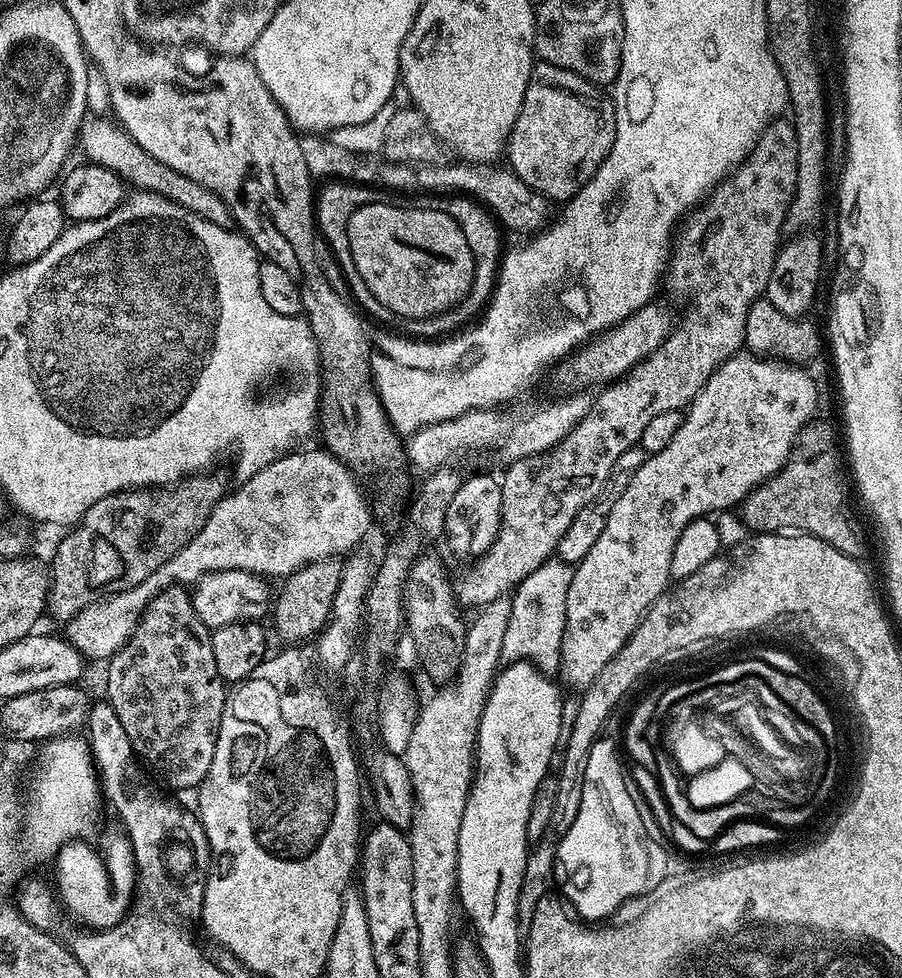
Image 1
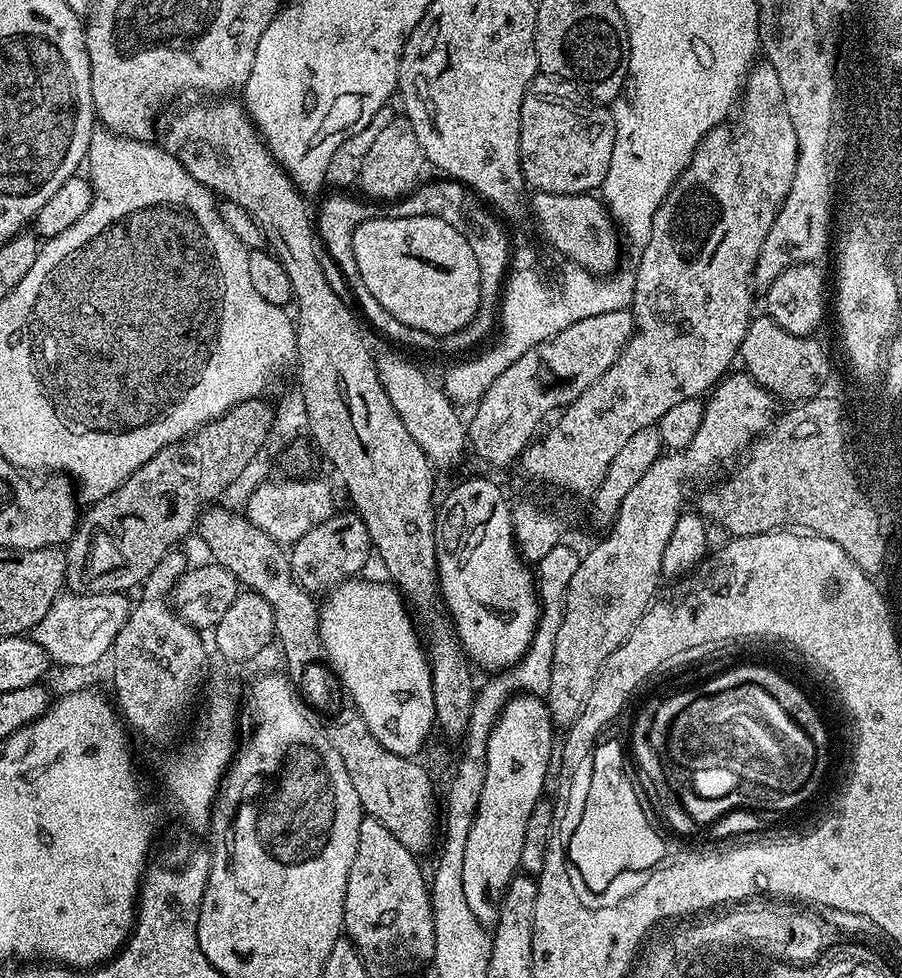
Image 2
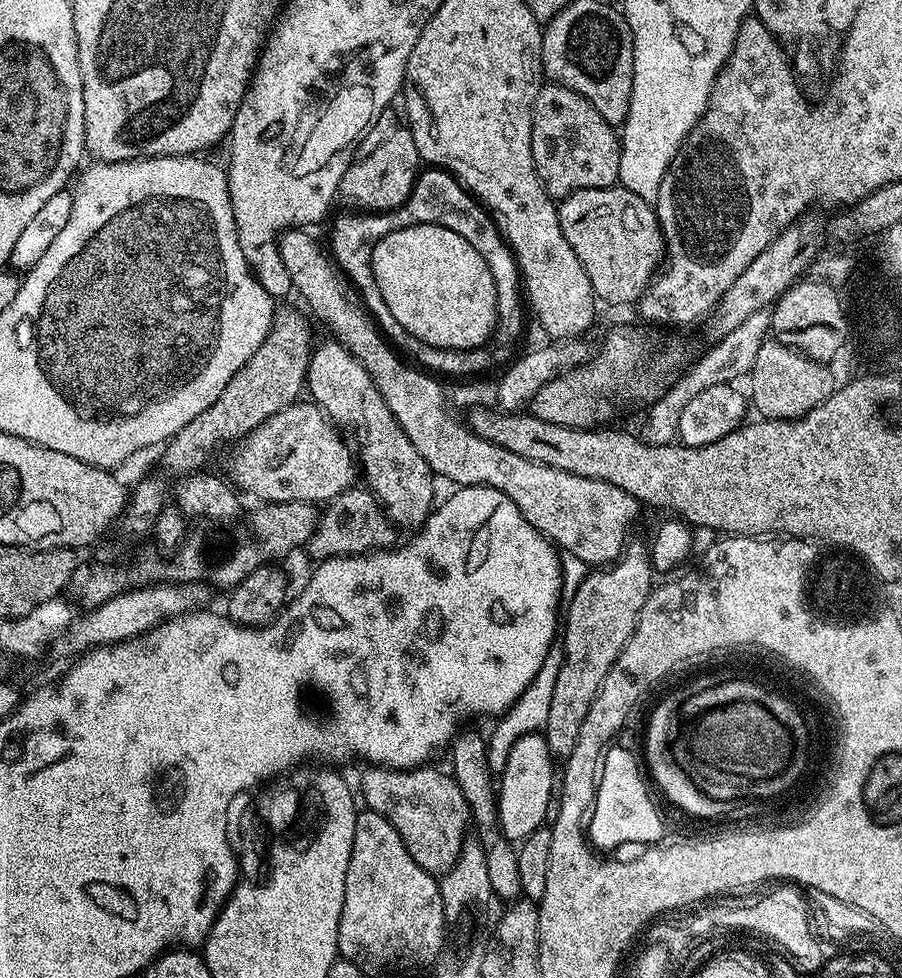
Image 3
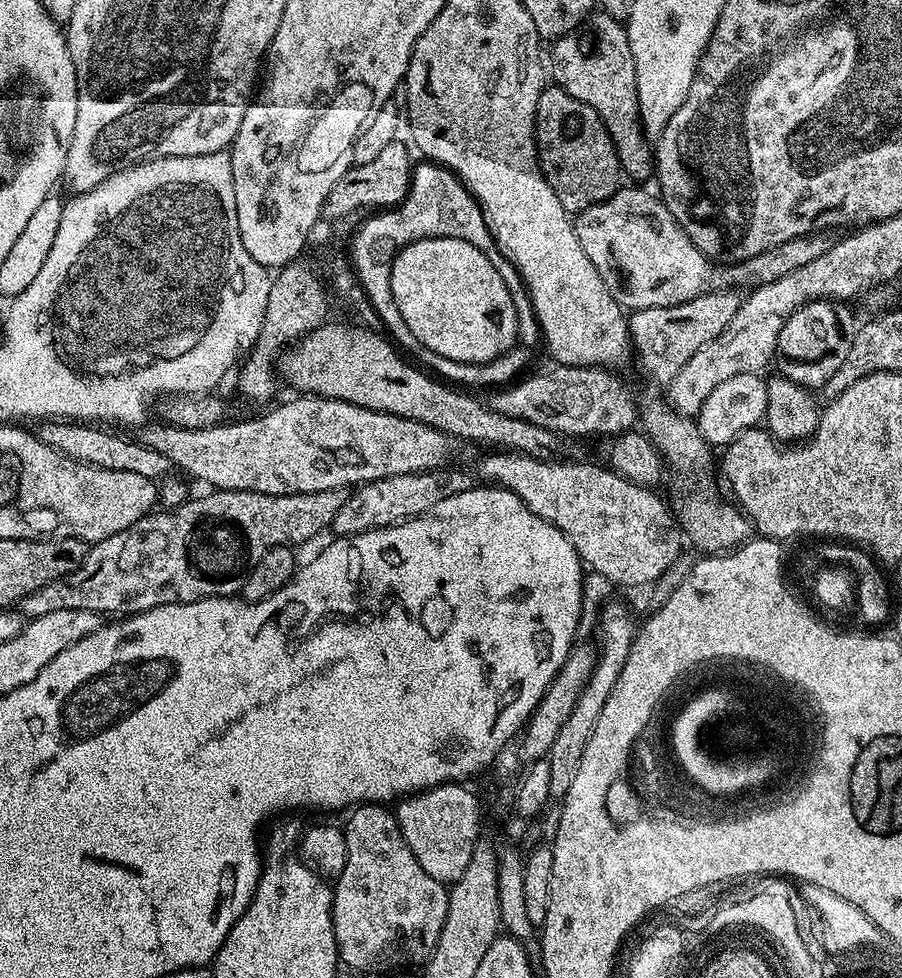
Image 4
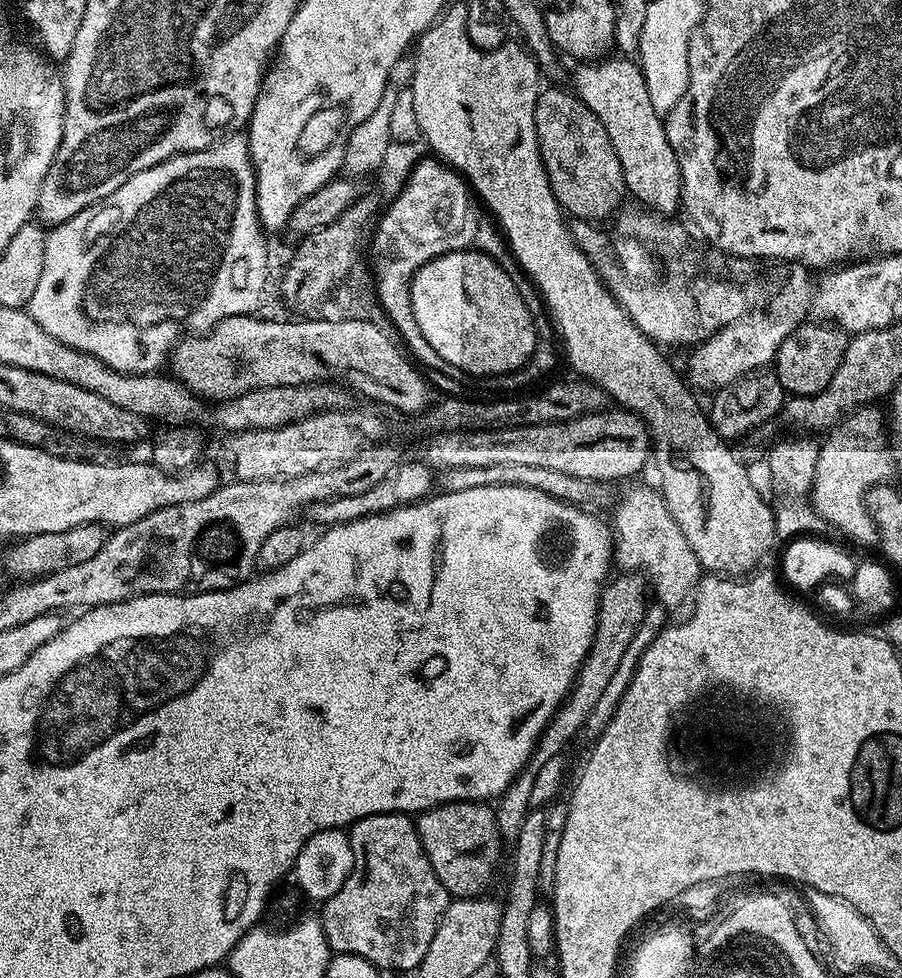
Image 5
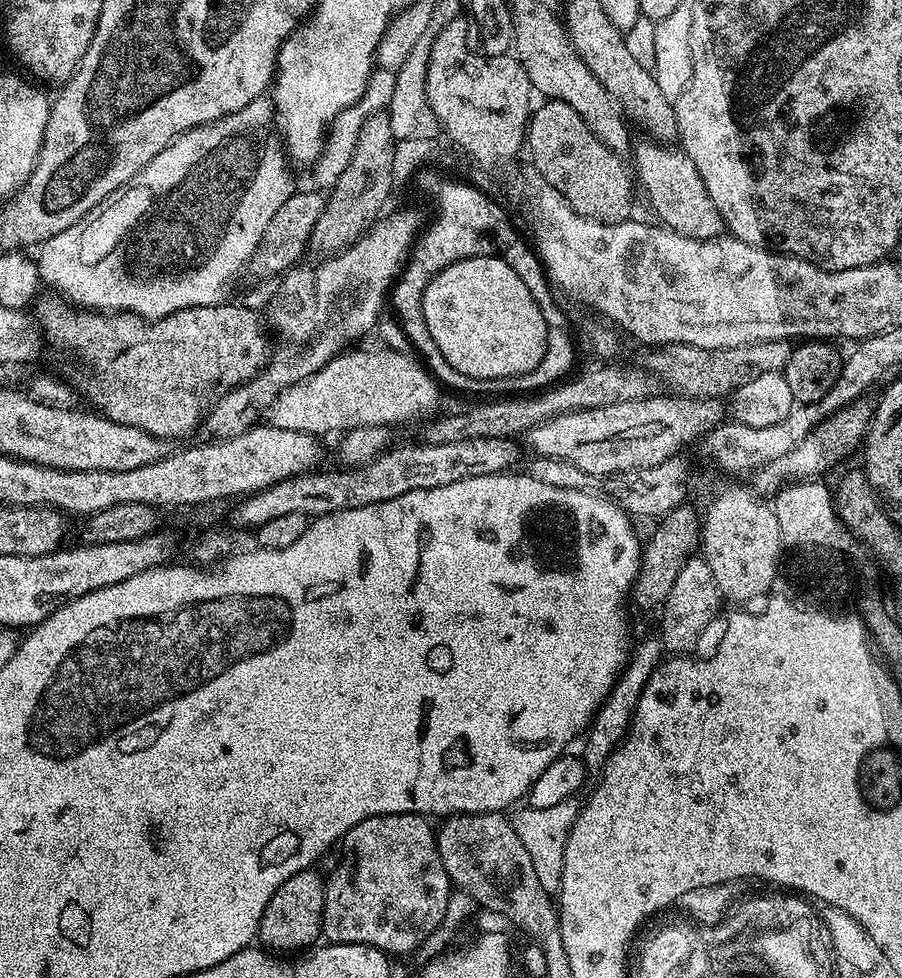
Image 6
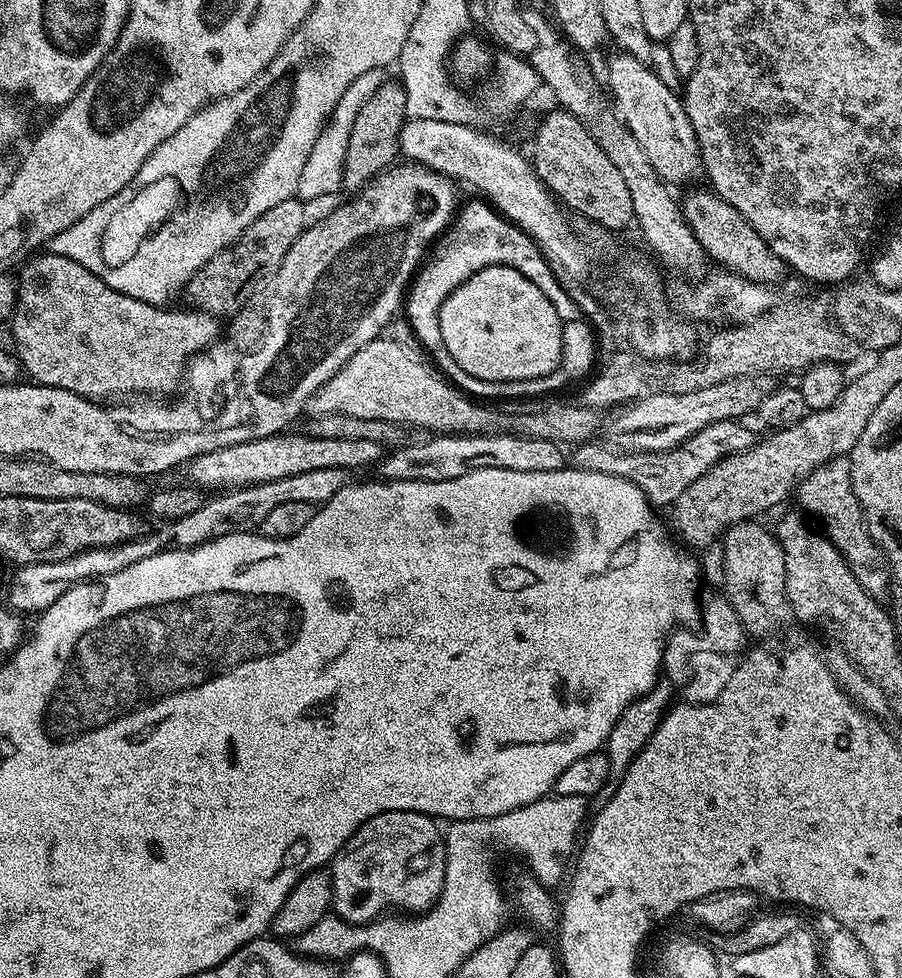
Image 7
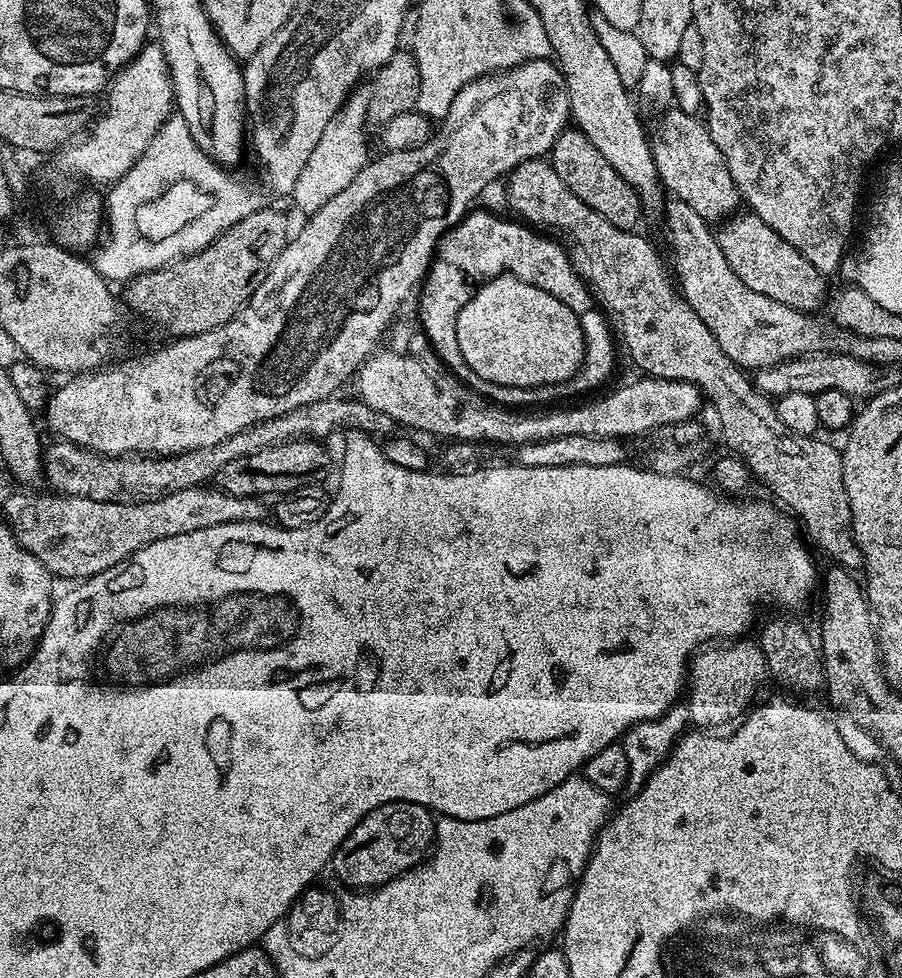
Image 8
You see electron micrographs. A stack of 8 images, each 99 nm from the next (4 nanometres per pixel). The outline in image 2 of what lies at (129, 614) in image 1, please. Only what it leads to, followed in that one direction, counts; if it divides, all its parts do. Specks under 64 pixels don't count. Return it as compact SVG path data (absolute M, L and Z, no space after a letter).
M85 592L83 594L61 594L46 610L46 618L34 629L36 644L47 654L53 665L65 664L68 668L88 668L107 657L112 643L128 621L129 597L123 592Z

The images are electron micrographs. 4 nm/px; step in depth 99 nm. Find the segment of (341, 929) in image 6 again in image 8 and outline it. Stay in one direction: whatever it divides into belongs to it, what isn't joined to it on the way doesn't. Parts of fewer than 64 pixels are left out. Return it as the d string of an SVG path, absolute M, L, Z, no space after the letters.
M386 802L358 822L332 855L330 872L341 880L345 889L375 890L401 876L418 864L425 863L436 838L436 820L427 808L414 802Z

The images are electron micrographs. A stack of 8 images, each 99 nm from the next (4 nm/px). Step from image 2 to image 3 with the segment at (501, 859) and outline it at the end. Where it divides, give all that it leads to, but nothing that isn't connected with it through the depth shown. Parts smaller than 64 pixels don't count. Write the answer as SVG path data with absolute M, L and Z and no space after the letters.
M543 735L520 736L514 742L508 759L503 761L504 773L498 776L498 818L500 831L511 842L521 842L549 819L548 760L550 753Z

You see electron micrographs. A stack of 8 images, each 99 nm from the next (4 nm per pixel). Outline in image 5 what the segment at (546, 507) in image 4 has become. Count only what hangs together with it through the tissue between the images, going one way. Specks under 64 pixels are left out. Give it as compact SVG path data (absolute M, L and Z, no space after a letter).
M646 486L624 489L616 502L610 522L613 529L615 565L618 568L620 566L619 569L624 572L641 568L653 588L657 603L668 609L672 604L678 604L680 596L695 591L704 569L657 489L652 490Z

